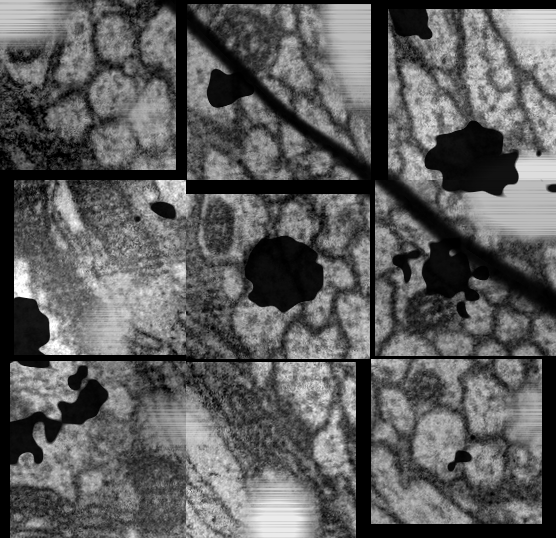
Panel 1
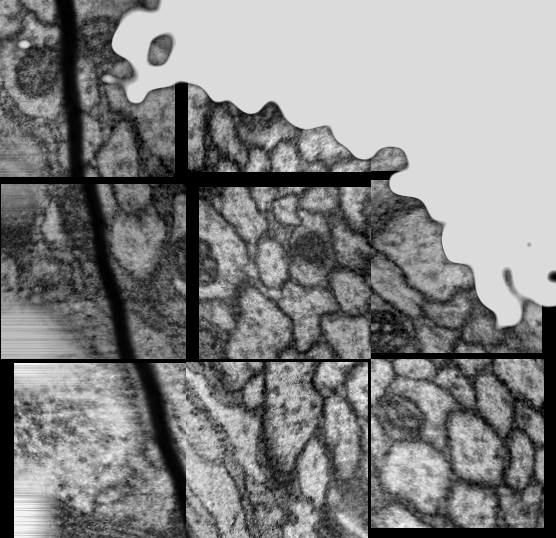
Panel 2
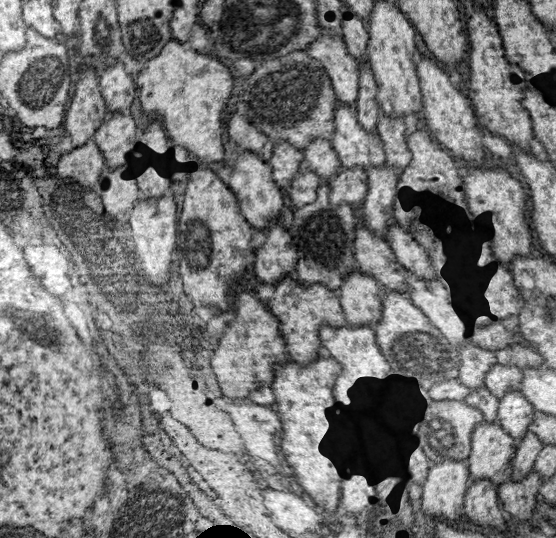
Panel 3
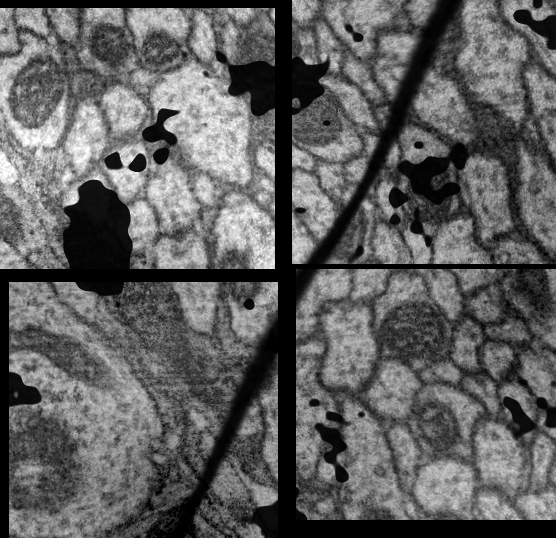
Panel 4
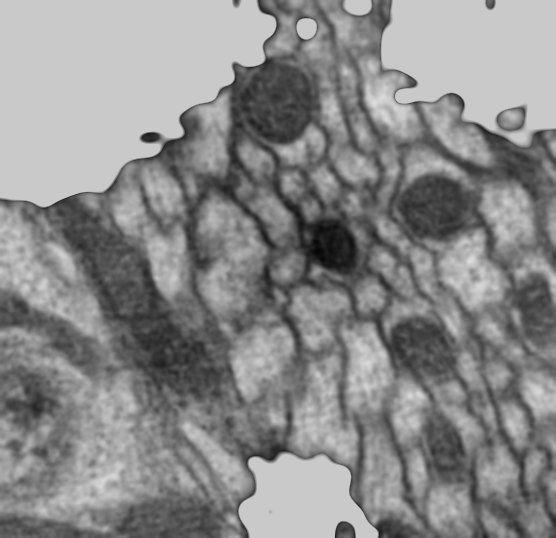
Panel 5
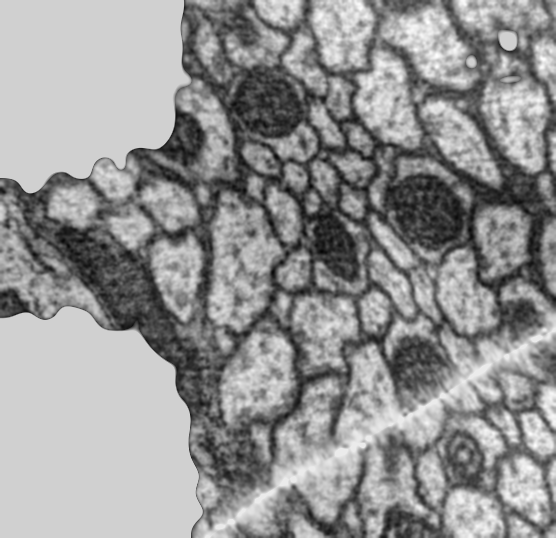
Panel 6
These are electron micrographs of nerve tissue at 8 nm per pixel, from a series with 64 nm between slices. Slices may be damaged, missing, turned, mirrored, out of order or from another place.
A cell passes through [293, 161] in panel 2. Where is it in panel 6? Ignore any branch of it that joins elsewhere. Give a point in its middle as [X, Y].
[325, 178]

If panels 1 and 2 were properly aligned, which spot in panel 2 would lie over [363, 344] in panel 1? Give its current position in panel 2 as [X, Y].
[348, 353]

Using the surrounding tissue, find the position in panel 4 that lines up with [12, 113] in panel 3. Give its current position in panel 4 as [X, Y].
[7, 127]

